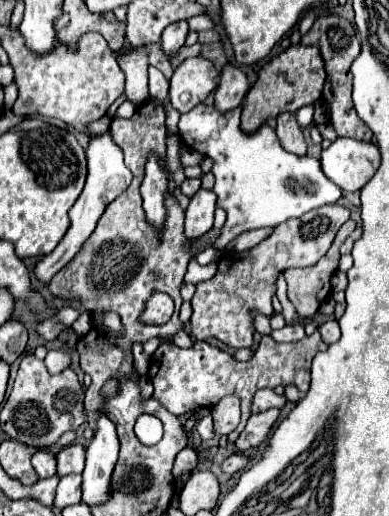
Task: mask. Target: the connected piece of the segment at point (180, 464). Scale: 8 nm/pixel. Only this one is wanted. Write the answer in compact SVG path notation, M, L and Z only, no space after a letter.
M185 447L185 449L181 449L179 453L177 453L177 459L175 459L172 473L173 477L175 477L175 495L179 495L181 492L183 486L179 484L181 473L191 473L195 467L197 467L197 453L195 453L195 449L192 449L191 447Z

